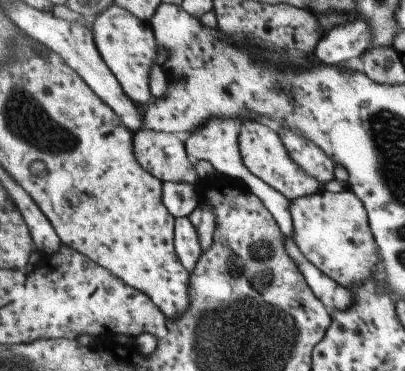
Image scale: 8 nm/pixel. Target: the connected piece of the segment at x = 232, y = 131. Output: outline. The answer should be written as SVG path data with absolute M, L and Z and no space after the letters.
M216 118L210 120L210 123L207 123L203 128L196 130L186 142L190 161L192 161L194 165L201 161L210 162L218 174L226 177L228 180L239 183L241 187L244 187L257 198L260 198L266 208L270 210L270 213L273 214L277 224L280 225L281 232L284 233L286 237L293 238L294 228L293 217L291 216L291 201L289 199L287 200L284 194L281 194L278 190L269 186L264 180L252 174L245 166L241 154L241 145L239 144L241 124L242 120Z

